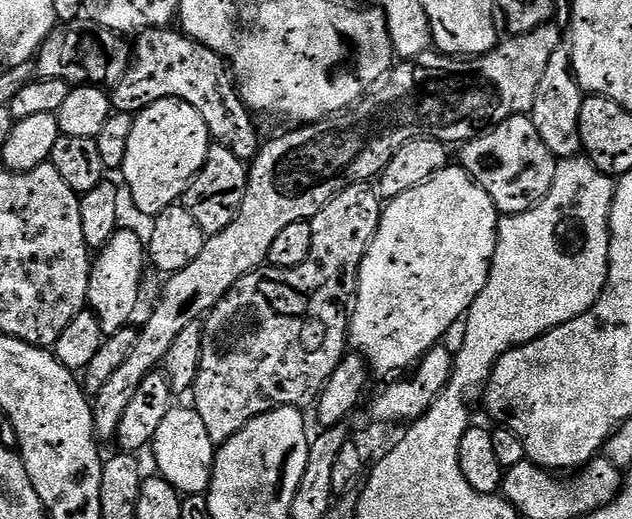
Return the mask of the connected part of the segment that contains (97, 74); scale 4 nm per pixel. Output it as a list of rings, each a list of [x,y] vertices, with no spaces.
[[[78,19],[54,29],[52,35],[41,44],[41,51],[35,58],[35,73],[38,78],[63,79],[70,86],[112,87],[125,78],[130,60],[131,45],[122,34],[112,33],[94,21]]]

